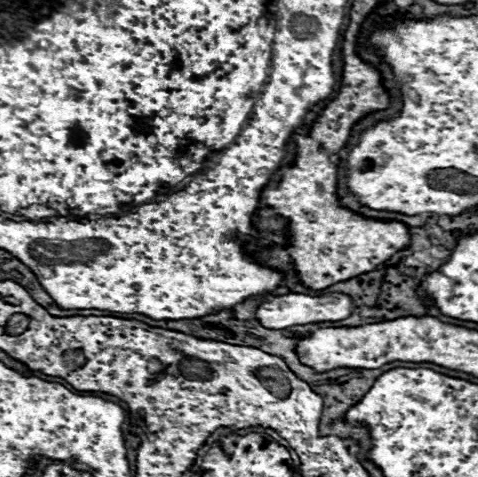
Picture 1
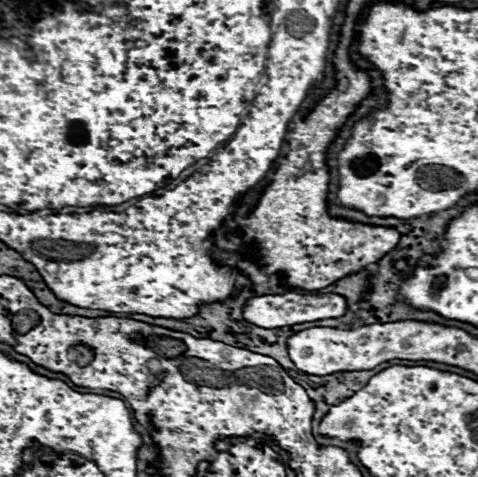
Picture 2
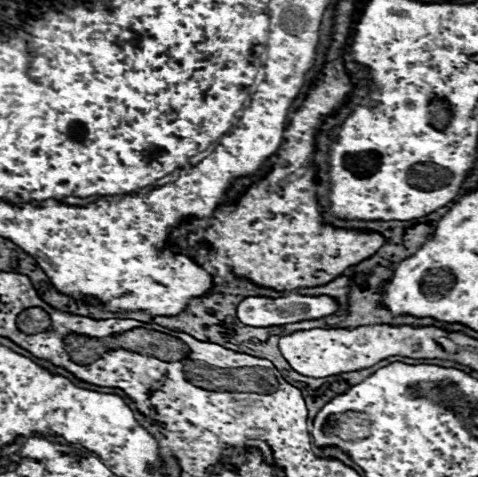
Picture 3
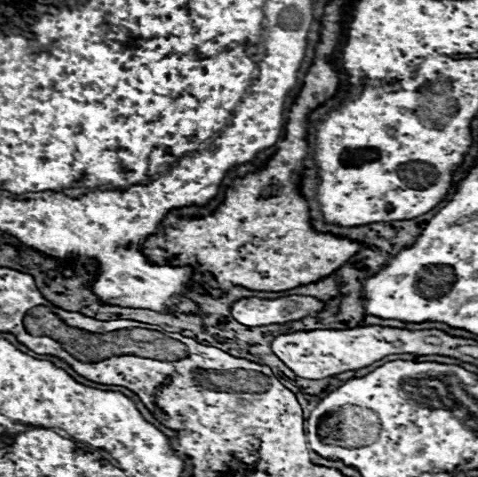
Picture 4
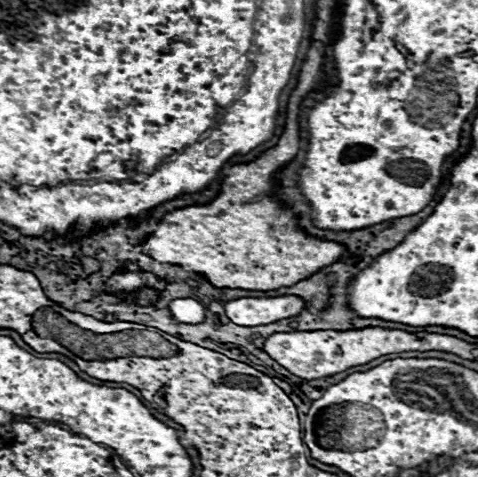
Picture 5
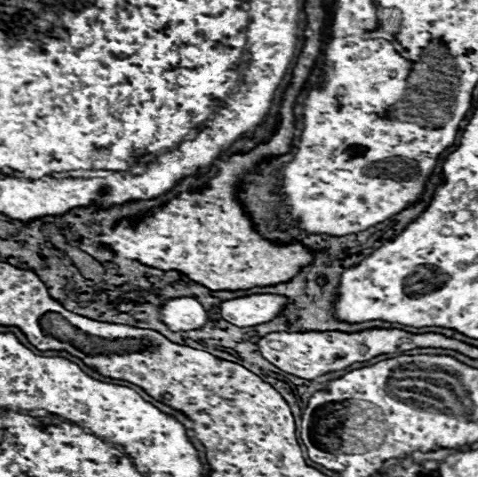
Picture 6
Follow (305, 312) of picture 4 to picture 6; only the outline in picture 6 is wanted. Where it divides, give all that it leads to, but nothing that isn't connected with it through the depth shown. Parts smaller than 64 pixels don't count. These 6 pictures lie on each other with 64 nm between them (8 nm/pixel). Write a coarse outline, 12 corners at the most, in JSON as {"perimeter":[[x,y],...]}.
{"perimeter":[[254,294],[220,304],[220,316],[250,328],[278,318],[288,298]]}

